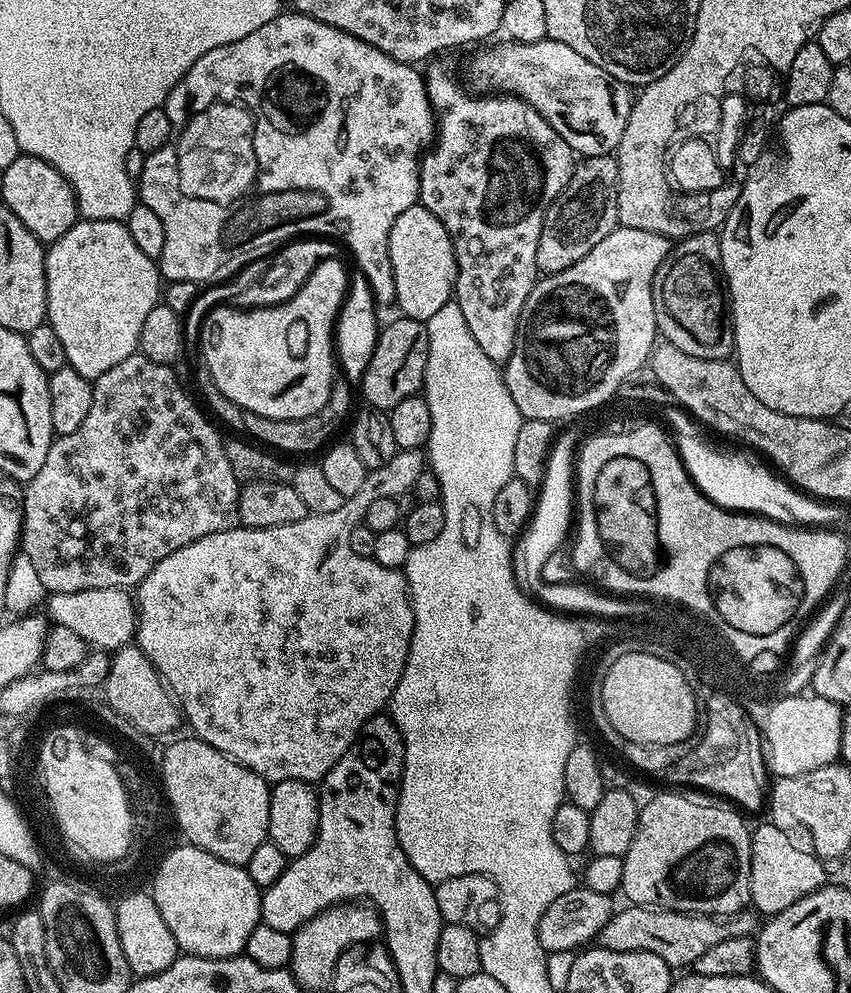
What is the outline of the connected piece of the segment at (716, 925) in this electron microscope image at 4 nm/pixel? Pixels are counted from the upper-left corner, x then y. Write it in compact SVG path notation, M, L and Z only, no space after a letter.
M624 906L624 909L613 911L610 922L602 926L602 930L596 935L595 943L606 950L618 950L619 952L645 952L646 954L658 954L662 962L666 962L673 970L687 969L705 950L710 950L718 942L726 942L728 938L735 936L752 936L757 931L757 913L752 910L738 912L734 916L702 916L699 912L670 912L667 908L649 908L647 906Z

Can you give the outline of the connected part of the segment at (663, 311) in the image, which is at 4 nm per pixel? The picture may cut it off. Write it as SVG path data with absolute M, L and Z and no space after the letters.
M715 231L683 237L658 266L652 283L657 333L682 354L728 360L736 351L728 286L722 270L720 237Z

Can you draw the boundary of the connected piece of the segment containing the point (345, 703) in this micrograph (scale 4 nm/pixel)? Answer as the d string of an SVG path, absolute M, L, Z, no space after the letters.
M399 449L385 465L369 469L357 493L345 497L344 504L338 506L338 510L333 510L331 514L309 514L306 518L290 522L286 526L237 526L225 532L210 534L206 538L198 538L174 550L166 558L162 558L162 562L158 562L154 570L150 570L150 574L146 574L146 578L134 592L138 617L134 640L144 651L146 658L150 658L150 662L155 664L161 680L168 685L168 690L172 693L183 719L192 727L191 735L195 739L214 746L214 750L226 754L231 760L237 760L263 780L319 782L338 762L338 758L346 754L346 750L354 742L358 730L362 730L365 722L385 711L406 666L410 638L414 634L414 610L412 600L408 597L408 579L404 577L403 571L382 566L372 557L360 557L351 549L351 532L363 523L371 503L378 502L381 498L395 499L398 494L411 491L425 469L426 456L421 449Z

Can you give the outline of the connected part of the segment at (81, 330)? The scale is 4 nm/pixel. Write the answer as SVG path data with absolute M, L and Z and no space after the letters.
M77 219L76 224L62 234L47 249L46 294L48 315L46 323L54 326L62 347L66 349L68 367L78 370L87 380L96 381L110 366L118 366L122 358L137 355L146 314L162 300L162 277L157 261L152 260L130 238L127 223L118 220Z

